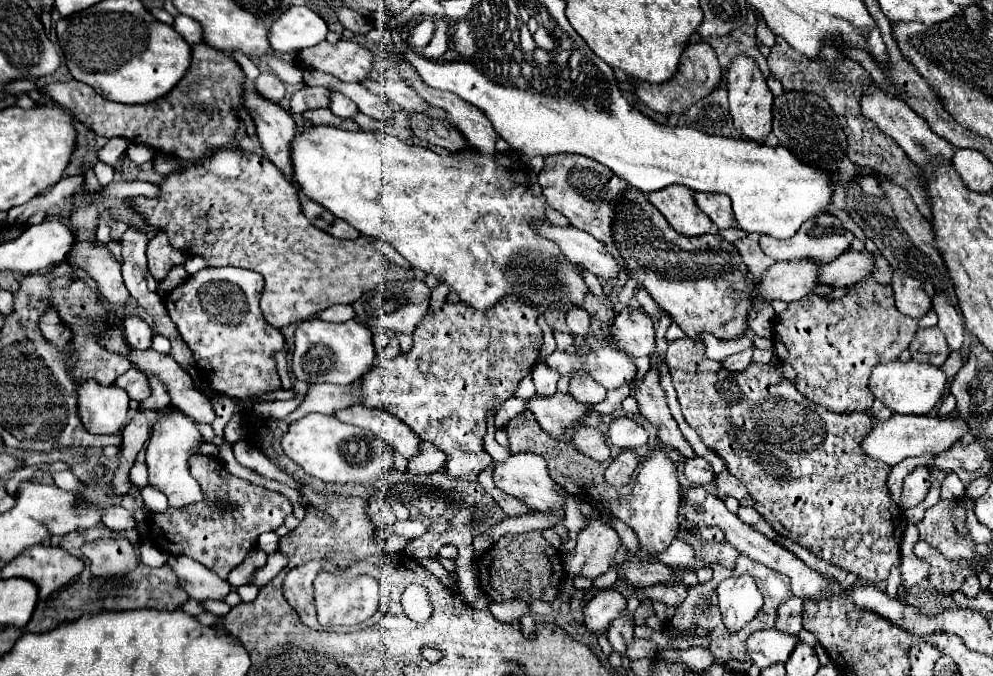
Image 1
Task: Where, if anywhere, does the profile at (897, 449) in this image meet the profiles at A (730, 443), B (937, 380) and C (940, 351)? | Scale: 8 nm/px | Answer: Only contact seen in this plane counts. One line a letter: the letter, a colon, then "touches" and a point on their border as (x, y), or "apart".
A: touches (867, 454)
B: touches (912, 414)
C: apart

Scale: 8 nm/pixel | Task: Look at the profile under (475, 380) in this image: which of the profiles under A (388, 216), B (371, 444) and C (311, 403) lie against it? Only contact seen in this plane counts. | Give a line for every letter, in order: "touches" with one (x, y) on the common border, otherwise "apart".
A: touches (496, 301)
B: apart
C: touches (361, 390)

